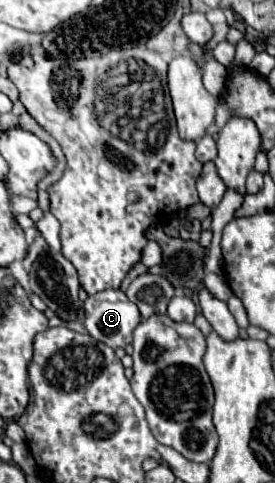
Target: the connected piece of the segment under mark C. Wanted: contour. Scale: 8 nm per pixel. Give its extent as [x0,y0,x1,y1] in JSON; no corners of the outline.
[84,289,140,347]

